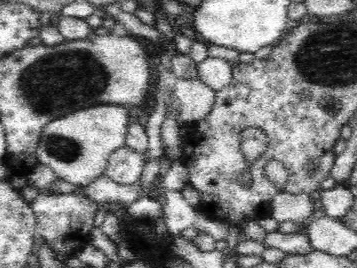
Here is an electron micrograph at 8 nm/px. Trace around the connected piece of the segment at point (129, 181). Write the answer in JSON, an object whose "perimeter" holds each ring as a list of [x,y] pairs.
{"perimeter":[[[122,147],[112,153],[105,175],[118,185],[132,185],[140,182],[145,158],[130,147]]]}

